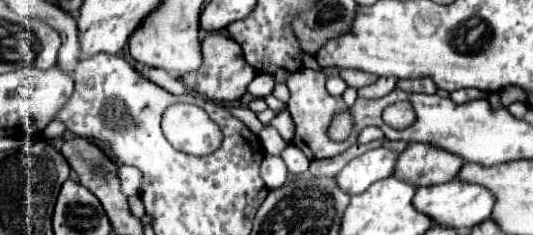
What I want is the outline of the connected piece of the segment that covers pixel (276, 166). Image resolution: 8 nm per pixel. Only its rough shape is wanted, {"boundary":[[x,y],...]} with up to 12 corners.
{"boundary":[[265,155],[261,178],[269,189],[281,187],[288,170],[275,155]]}

